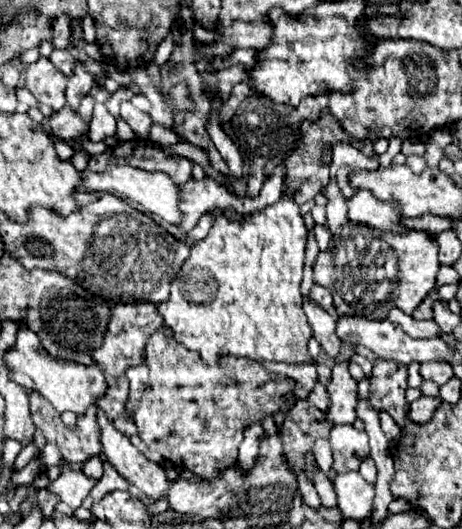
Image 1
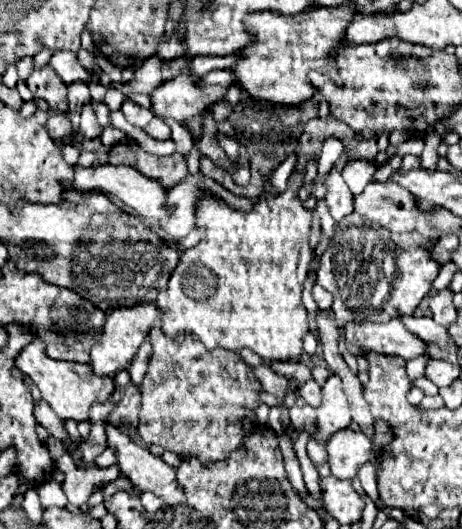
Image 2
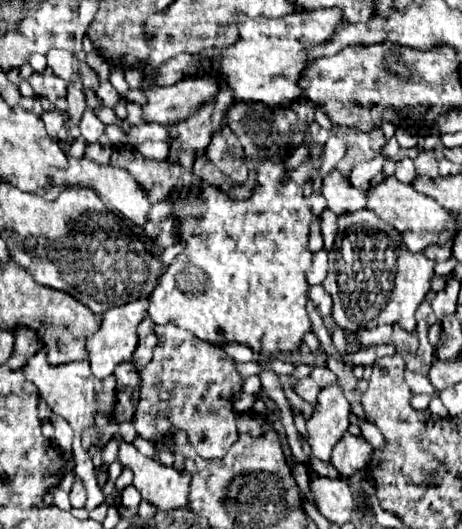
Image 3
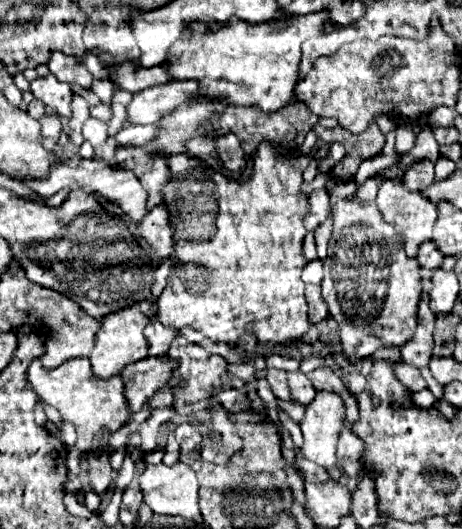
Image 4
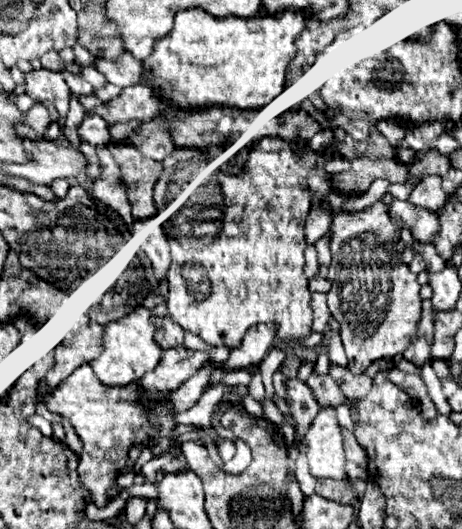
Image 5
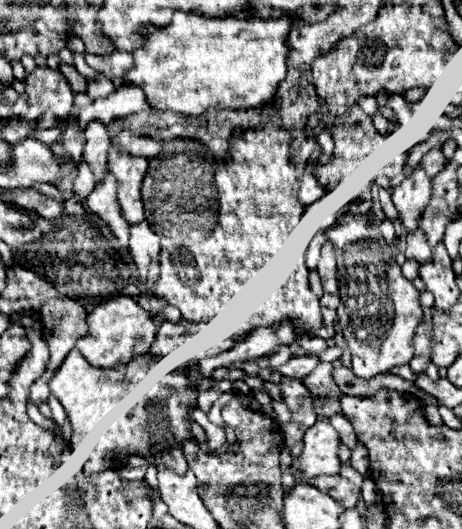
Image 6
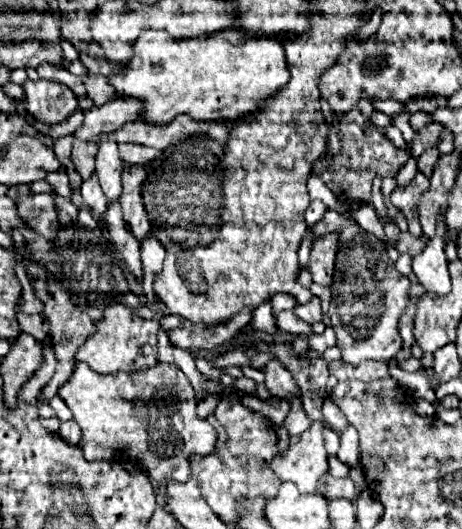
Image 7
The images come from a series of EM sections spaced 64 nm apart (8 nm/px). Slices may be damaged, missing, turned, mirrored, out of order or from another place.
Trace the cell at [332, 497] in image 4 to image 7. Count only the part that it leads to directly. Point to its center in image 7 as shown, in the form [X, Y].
[296, 515]

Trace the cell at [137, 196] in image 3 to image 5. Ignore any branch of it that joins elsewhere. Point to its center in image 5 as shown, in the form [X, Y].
[49, 163]

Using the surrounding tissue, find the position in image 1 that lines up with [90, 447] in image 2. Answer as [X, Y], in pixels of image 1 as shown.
[89, 450]

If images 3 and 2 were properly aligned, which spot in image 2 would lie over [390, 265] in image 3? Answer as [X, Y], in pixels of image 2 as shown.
[387, 266]

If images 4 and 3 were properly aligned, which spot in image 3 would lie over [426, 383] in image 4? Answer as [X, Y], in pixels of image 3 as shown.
[426, 387]

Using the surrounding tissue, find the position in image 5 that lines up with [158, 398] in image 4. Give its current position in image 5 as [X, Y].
[165, 407]

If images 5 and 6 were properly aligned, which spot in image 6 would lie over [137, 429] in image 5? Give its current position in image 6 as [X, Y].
[132, 421]

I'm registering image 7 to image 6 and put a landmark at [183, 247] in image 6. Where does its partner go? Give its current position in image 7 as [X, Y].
[189, 253]

